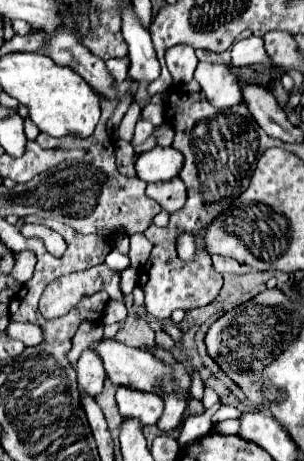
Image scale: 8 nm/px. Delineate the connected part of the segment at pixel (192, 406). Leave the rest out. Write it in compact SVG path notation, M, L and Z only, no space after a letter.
M191 398L191 400L187 402L187 410L185 410L183 418L181 418L181 426L177 428L177 432L183 428L183 420L185 420L189 414L195 414L195 416L199 416L199 414L203 414L203 412L205 412L205 406L203 406L203 402L201 402L201 400L197 400L197 398Z

